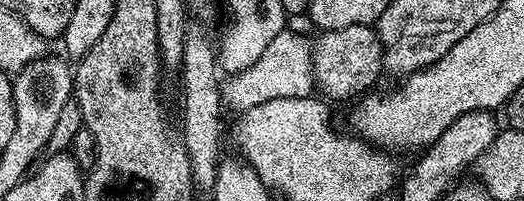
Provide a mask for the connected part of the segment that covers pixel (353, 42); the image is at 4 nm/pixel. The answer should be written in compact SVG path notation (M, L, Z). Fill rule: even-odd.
M370 24L347 25L347 29L326 31L316 36L313 46L313 81L322 96L356 100L372 92L377 78L383 75L385 50ZM318 38L318 39L317 39ZM325 94L325 95L324 95Z

